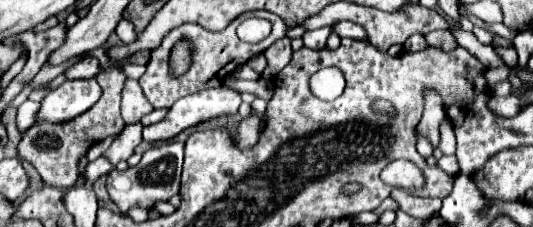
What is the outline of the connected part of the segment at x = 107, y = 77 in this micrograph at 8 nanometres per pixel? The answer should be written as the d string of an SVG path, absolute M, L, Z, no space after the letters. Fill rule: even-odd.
M120 70L102 72L102 96L100 100L86 110L82 116L76 116L66 122L48 122L36 120L24 134L18 144L20 158L34 164L42 180L54 188L72 188L78 180L78 162L86 156L92 144L108 136L116 136L120 128L124 128L124 120L120 116L120 92L126 76Z

